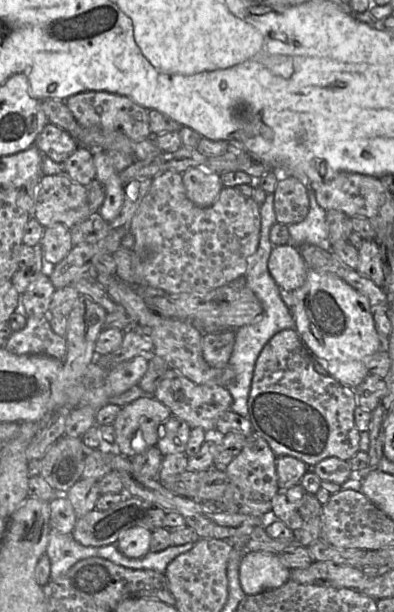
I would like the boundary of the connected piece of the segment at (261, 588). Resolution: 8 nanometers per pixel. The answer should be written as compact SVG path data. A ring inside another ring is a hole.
M248 551L239 567L239 581L246 595L255 595L281 587L290 579L290 569L285 567L278 555Z

